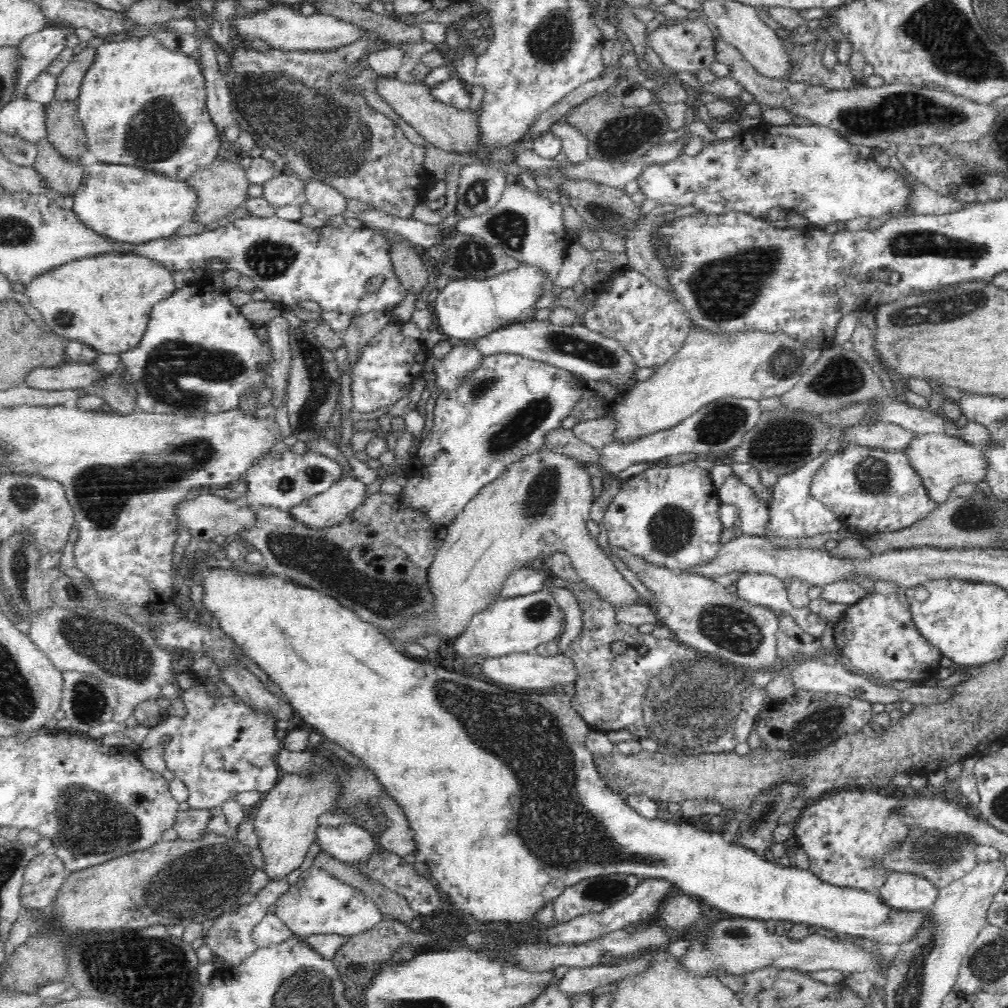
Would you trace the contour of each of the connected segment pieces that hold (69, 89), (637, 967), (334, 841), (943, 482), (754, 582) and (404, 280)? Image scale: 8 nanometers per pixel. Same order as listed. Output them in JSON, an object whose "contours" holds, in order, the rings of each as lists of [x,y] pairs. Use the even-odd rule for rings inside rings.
{"contours":[[[[84,47],[80,54],[74,56],[70,65],[57,76],[58,88],[56,88],[54,99],[77,100],[83,78],[94,65],[98,52],[96,48]]],[[[651,950],[640,954],[632,963],[619,965],[594,965],[591,967],[570,967],[568,972],[558,982],[558,988],[566,995],[588,992],[606,986],[609,982],[621,979],[630,973],[638,973],[650,960]]],[[[352,823],[338,825],[338,828],[318,825],[315,828],[315,841],[332,858],[348,864],[371,858],[378,846],[378,841],[369,832]]],[[[920,435],[905,450],[909,454],[913,468],[922,478],[923,484],[934,501],[942,504],[950,496],[950,491],[960,484],[972,483],[984,486],[987,481],[990,462],[987,454],[962,440],[945,435]]],[[[749,572],[740,574],[735,594],[755,605],[768,607],[773,611],[794,612],[794,605],[788,597],[783,580],[774,573]]],[[[394,242],[390,256],[392,256],[394,270],[402,286],[408,292],[414,292],[420,296],[424,292],[424,288],[428,286],[428,272],[422,263],[422,259],[418,257],[416,248]]]]}

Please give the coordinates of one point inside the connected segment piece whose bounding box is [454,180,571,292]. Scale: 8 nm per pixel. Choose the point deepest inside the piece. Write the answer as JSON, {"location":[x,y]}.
{"location":[530,228]}

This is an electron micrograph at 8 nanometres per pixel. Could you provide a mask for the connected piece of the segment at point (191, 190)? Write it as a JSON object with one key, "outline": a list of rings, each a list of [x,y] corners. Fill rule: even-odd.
{"outline":[[[94,163],[84,168],[82,186],[74,192],[74,212],[86,226],[111,239],[128,243],[145,243],[149,240],[172,236],[188,220],[194,219],[199,207],[196,187],[186,180],[174,179],[157,171],[128,166],[126,164]]]}

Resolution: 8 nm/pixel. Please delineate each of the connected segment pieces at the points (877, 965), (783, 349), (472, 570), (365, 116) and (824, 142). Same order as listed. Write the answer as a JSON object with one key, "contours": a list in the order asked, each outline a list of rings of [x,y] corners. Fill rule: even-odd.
{"contours":[[[[729,918],[716,922],[715,926],[708,932],[709,936],[704,943],[698,941],[690,941],[690,948],[685,956],[682,956],[684,965],[690,969],[692,975],[710,975],[717,976],[715,972],[711,972],[714,967],[720,967],[728,973],[742,976],[746,971],[763,967],[764,965],[776,965],[780,968],[798,969],[804,972],[820,972],[832,968],[832,970],[840,970],[845,976],[854,974],[854,972],[866,972],[870,976],[872,974],[884,974],[888,977],[890,966],[892,966],[895,958],[883,956],[880,952],[872,954],[868,952],[864,946],[854,944],[854,942],[840,942],[835,939],[826,938],[817,933],[810,934],[809,938],[803,940],[793,940],[789,936],[777,936],[767,930],[767,926],[763,921],[757,919]]],[[[690,320],[689,331],[684,344],[663,365],[655,368],[653,375],[638,382],[616,406],[614,416],[619,423],[615,435],[617,442],[632,442],[634,438],[654,434],[658,430],[674,428],[688,416],[698,412],[706,404],[724,397],[763,398],[785,396],[790,389],[818,362],[825,348],[818,347],[816,341],[800,339],[782,331],[766,332],[764,329],[742,329],[720,333],[710,331]]],[[[546,444],[542,446],[540,449],[536,449],[534,452],[528,453],[528,456],[524,456],[524,458],[520,458],[520,460],[516,460],[514,464],[510,464],[500,476],[498,476],[497,480],[494,482],[488,483],[486,486],[483,486],[472,500],[468,501],[468,504],[455,516],[454,520],[448,525],[447,532],[449,536],[447,537],[445,546],[438,551],[436,554],[436,558],[434,558],[434,562],[432,562],[432,566],[430,566],[430,572],[428,572],[428,581],[430,581],[430,590],[434,593],[434,608],[430,610],[426,614],[426,616],[412,616],[412,618],[408,618],[408,620],[404,620],[404,624],[402,624],[402,628],[398,628],[398,630],[394,630],[392,634],[394,634],[394,642],[398,645],[399,649],[403,651],[403,647],[408,642],[413,642],[413,640],[422,633],[429,631],[430,629],[438,629],[442,636],[453,641],[456,637],[458,637],[466,628],[467,624],[471,621],[471,616],[474,613],[480,612],[482,609],[485,609],[488,605],[494,602],[493,598],[495,594],[499,591],[503,580],[512,572],[512,570],[518,570],[519,566],[526,561],[529,561],[532,557],[535,557],[538,553],[542,551],[554,552],[554,553],[565,553],[570,556],[572,559],[572,564],[578,573],[579,579],[584,581],[588,586],[596,589],[598,593],[600,593],[600,597],[606,598],[606,600],[610,601],[614,608],[619,607],[620,605],[625,605],[626,603],[640,603],[640,595],[634,589],[634,587],[624,579],[622,574],[616,569],[614,563],[609,559],[608,553],[605,550],[602,550],[598,544],[597,540],[594,540],[590,536],[590,533],[587,530],[586,522],[590,520],[590,507],[592,503],[596,500],[593,496],[592,488],[595,486],[596,481],[590,476],[590,470],[588,470],[588,466],[584,464],[582,460],[578,458],[573,458],[566,453],[559,453],[552,449],[549,449]]],[[[360,39],[352,44],[331,50],[331,51],[308,51],[308,50],[294,50],[282,51],[272,48],[272,50],[254,50],[248,48],[244,44],[238,44],[236,50],[230,52],[230,60],[228,60],[228,76],[230,76],[230,88],[234,96],[234,104],[240,110],[240,114],[246,118],[246,122],[250,126],[254,126],[253,134],[256,134],[256,142],[260,142],[263,148],[274,148],[286,162],[286,169],[288,172],[296,174],[303,181],[318,181],[334,187],[338,192],[341,192],[347,199],[356,198],[359,201],[372,205],[376,210],[382,210],[399,216],[402,218],[410,218],[416,210],[416,206],[421,202],[426,201],[426,192],[432,184],[436,184],[438,180],[424,168],[424,150],[420,146],[410,143],[408,138],[402,133],[402,129],[392,119],[388,118],[386,114],[378,112],[372,108],[372,104],[368,104],[368,100],[358,92],[358,86],[350,86],[348,80],[354,80],[360,72],[371,68],[369,64],[364,62],[364,58],[370,56],[372,50],[369,50],[372,43],[366,39]]],[[[765,125],[754,131],[736,132],[732,139],[718,140],[712,146],[703,146],[698,156],[682,154],[672,162],[648,166],[640,176],[640,190],[652,206],[693,206],[700,213],[718,214],[730,211],[748,212],[766,218],[775,207],[794,211],[808,218],[812,226],[824,228],[830,222],[848,222],[855,218],[870,218],[879,221],[900,216],[914,216],[911,207],[916,177],[894,167],[882,168],[874,159],[870,147],[852,144],[834,129],[822,125],[784,126]]]]}

